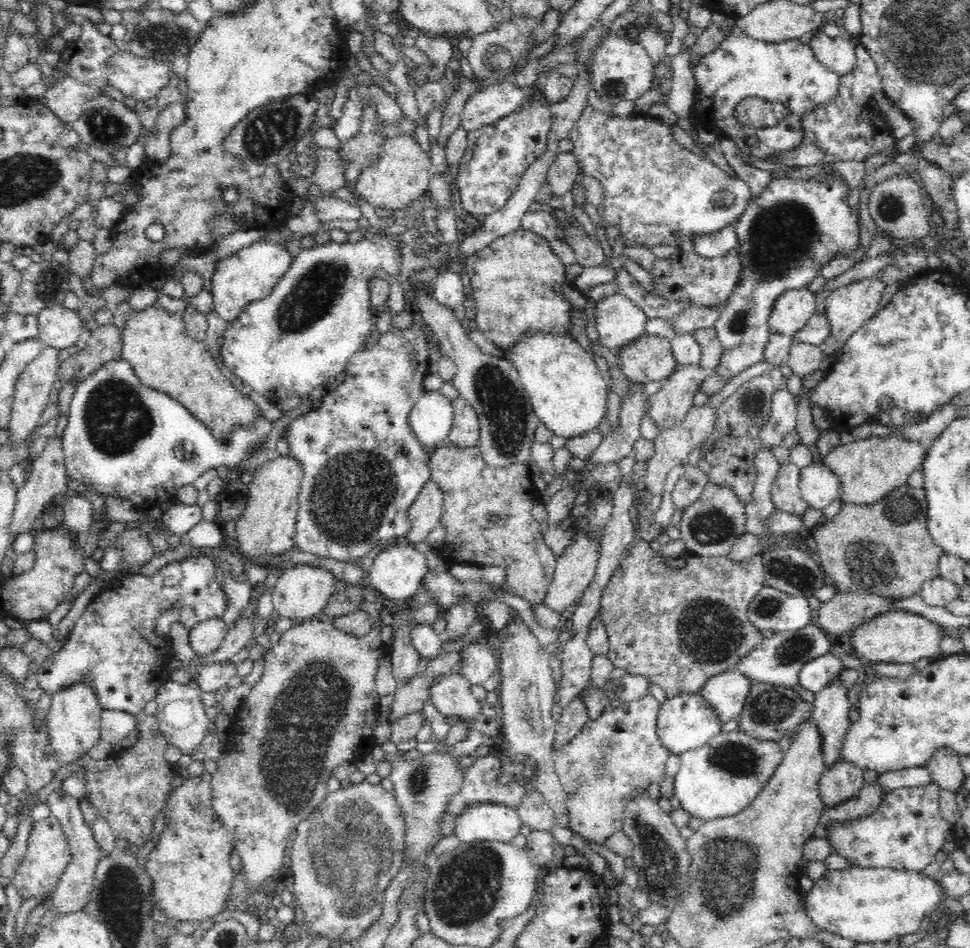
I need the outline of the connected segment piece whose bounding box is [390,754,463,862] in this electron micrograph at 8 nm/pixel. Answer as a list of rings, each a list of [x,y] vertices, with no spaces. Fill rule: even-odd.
[[[441,754],[424,755],[421,760],[406,760],[390,762],[392,764],[392,774],[390,780],[394,782],[396,800],[399,802],[404,817],[408,823],[409,835],[409,856],[407,862],[416,860],[420,853],[436,838],[437,816],[441,813],[446,801],[455,793],[456,788],[461,783],[463,771],[457,769],[456,758],[442,756]]]

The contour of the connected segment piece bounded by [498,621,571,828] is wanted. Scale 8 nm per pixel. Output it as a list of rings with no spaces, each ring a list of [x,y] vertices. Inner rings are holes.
[[[522,621],[511,623],[505,630],[509,636],[503,639],[498,651],[498,686],[501,690],[499,720],[506,748],[512,754],[523,753],[530,756],[533,763],[537,764],[536,790],[542,793],[552,809],[553,825],[558,828],[571,828],[568,791],[560,781],[553,755],[556,722],[551,712],[556,680],[548,662],[549,657],[541,651],[539,642]]]

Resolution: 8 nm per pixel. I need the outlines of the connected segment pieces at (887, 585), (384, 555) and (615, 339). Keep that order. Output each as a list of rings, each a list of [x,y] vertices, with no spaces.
[[[897,487],[885,498],[873,504],[848,504],[842,506],[832,520],[826,521],[816,530],[816,556],[824,567],[829,581],[843,590],[865,590],[884,596],[906,598],[916,594],[924,581],[939,575],[940,558],[945,554],[935,545],[928,530],[928,500],[925,488]]]
[[[410,542],[389,545],[376,556],[369,574],[371,591],[382,594],[386,600],[408,604],[418,596],[418,590],[424,588],[424,582],[430,575],[424,553],[420,553]]]
[[[622,293],[600,300],[595,315],[600,342],[616,355],[646,334],[647,314]]]

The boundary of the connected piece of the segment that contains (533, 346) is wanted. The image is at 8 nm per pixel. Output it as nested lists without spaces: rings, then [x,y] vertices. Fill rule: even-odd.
[[[532,336],[520,342],[516,351],[506,353],[518,370],[525,393],[536,417],[554,435],[566,440],[595,433],[607,424],[609,385],[590,354],[571,338]]]

